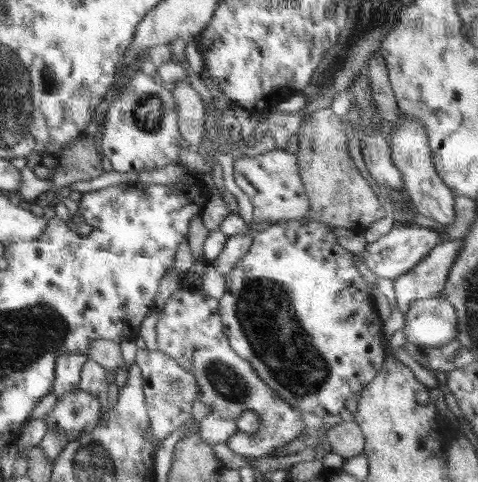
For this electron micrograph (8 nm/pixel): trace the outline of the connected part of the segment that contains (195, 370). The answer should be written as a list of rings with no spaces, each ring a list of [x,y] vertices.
[[[202,289],[176,290],[166,301],[156,326],[158,351],[170,356],[190,372],[198,384],[198,401],[216,414],[236,420],[243,411],[252,410],[261,421],[260,431],[249,434],[237,431],[225,443],[236,455],[251,460],[268,456],[297,437],[306,427],[300,411],[278,397],[254,371],[250,362],[238,356],[226,340],[219,314],[219,300]]]

